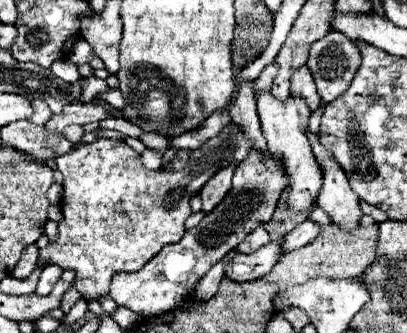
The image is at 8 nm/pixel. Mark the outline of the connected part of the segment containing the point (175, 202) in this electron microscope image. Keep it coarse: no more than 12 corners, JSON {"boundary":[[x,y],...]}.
{"boundary":[[229,122],[203,164],[147,170],[123,140],[81,144],[59,240],[87,300],[185,234],[189,200],[253,148]]}

